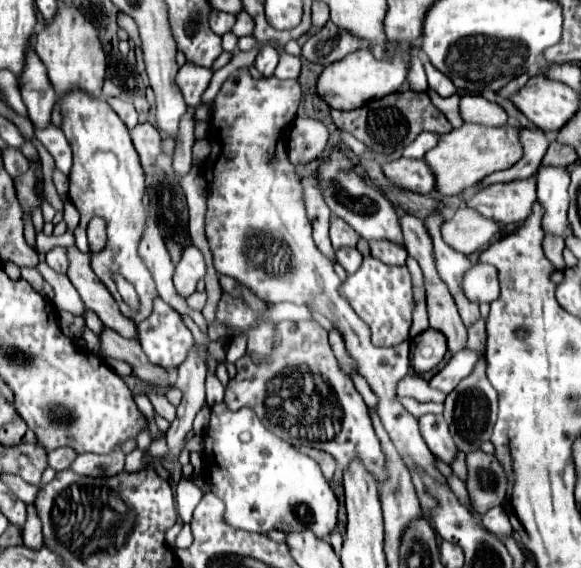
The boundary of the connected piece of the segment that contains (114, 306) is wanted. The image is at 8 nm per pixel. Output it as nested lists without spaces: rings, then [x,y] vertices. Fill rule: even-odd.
[[[68,247],[68,259],[70,259],[70,269],[68,269],[70,281],[80,293],[84,305],[90,311],[94,311],[106,327],[118,331],[118,335],[126,339],[138,339],[136,323],[120,313],[118,303],[114,301],[110,291],[106,291],[104,283],[94,275],[88,255],[82,255],[78,247]]]

